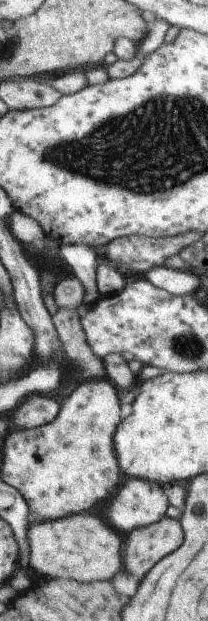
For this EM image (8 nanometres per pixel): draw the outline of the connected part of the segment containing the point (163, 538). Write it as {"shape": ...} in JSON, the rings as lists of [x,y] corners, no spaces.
{"shape":[[[166,517],[162,523],[137,527],[125,536],[125,571],[140,579],[160,561],[184,543],[180,521]]]}

